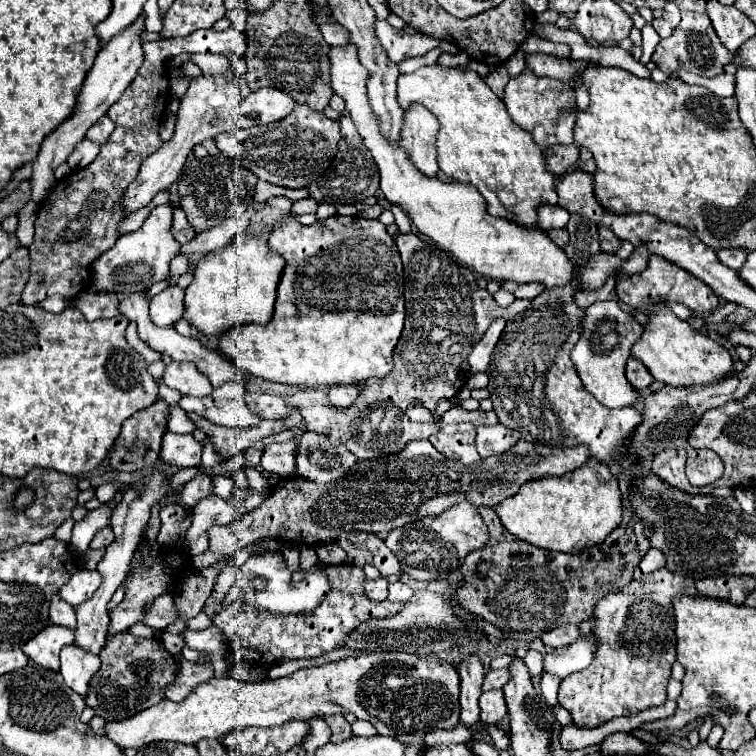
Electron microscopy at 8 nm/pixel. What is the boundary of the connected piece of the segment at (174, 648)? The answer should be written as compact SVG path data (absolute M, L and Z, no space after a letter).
M162 631L160 639L162 639L164 647L166 647L172 655L180 655L180 649L182 649L182 645L184 645L182 635L172 635L172 633L168 633L168 631Z

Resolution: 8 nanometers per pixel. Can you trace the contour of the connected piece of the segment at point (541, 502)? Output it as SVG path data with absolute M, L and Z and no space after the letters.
M590 459L584 467L562 477L528 481L514 497L496 505L502 525L520 541L560 553L580 553L584 547L602 543L622 521L622 495L610 469Z

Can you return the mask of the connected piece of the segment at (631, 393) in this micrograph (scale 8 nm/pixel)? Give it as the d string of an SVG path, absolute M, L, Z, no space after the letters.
M602 301L594 303L586 309L582 319L582 335L572 349L572 363L586 387L602 405L606 407L632 407L640 391L636 391L630 381L626 379L626 359L630 357L632 345L642 335L642 325L628 313L624 313L616 301Z

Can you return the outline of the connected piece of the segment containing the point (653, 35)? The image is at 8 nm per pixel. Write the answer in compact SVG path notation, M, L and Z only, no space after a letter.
M645 17L647 22L646 25L641 30L642 36L642 56L640 62L643 65L646 65L651 61L651 57L655 51L656 45L661 40L659 35L656 33L654 28L651 25L651 17Z

